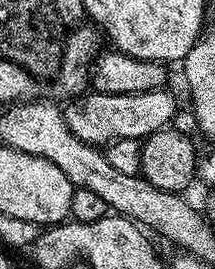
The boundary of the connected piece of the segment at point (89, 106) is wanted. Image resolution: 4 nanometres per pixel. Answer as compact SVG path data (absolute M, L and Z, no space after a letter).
M169 89L149 90L135 94L99 94L86 92L75 97L70 107L65 107L68 128L89 146L101 147L117 138L136 138L145 140L158 130L167 129L175 121L180 104L169 94Z

